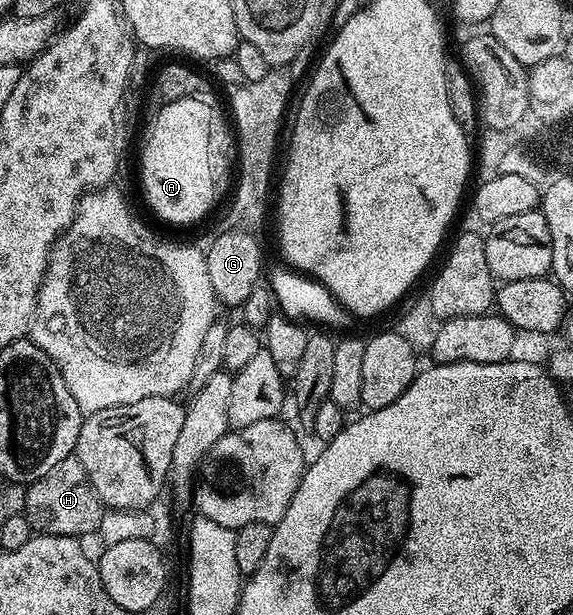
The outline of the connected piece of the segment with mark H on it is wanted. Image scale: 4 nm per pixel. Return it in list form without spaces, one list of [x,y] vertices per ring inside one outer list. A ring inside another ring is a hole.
[[[73,453],[65,457],[65,461],[57,461],[45,477],[37,477],[32,483],[26,484],[27,508],[26,514],[36,524],[39,523],[44,532],[52,535],[83,535],[94,536],[101,525],[105,505],[93,489],[89,477],[85,473],[85,465]]]

